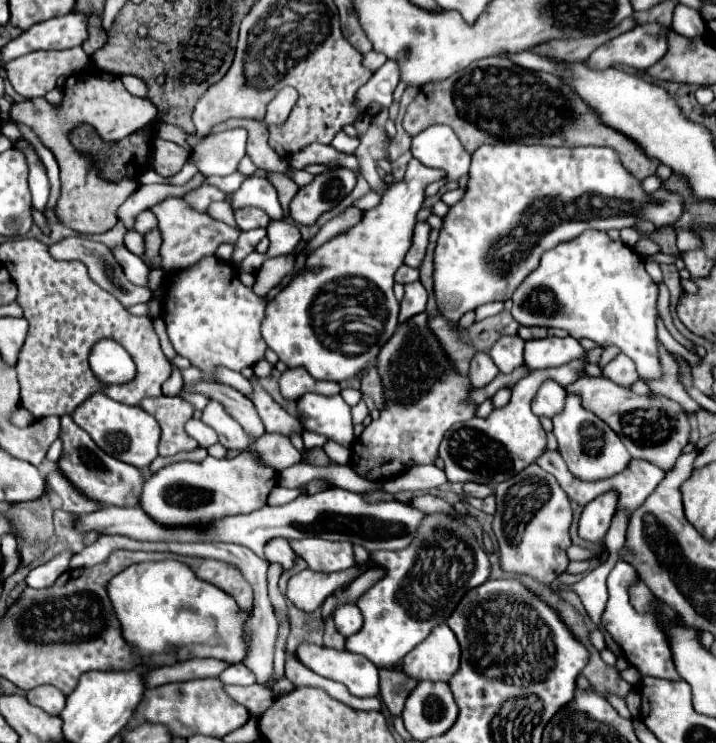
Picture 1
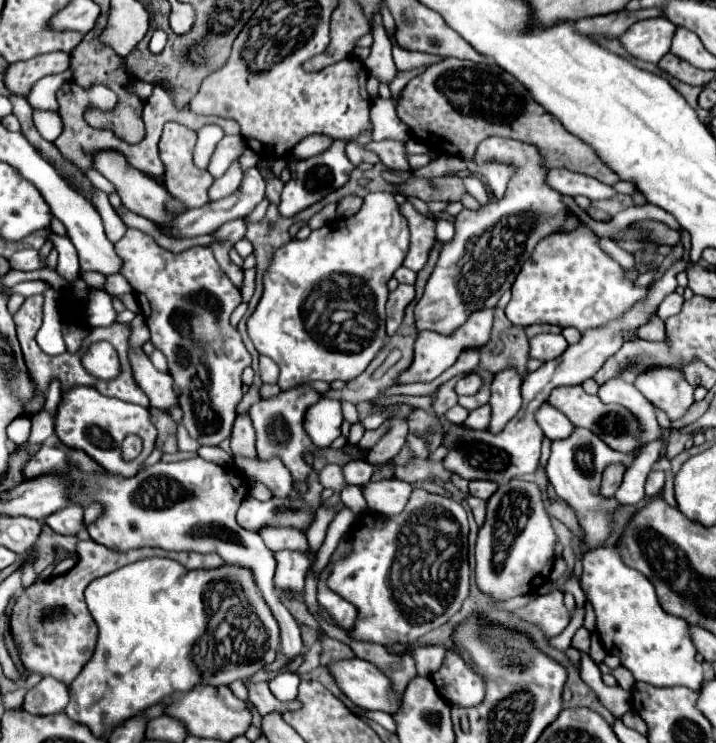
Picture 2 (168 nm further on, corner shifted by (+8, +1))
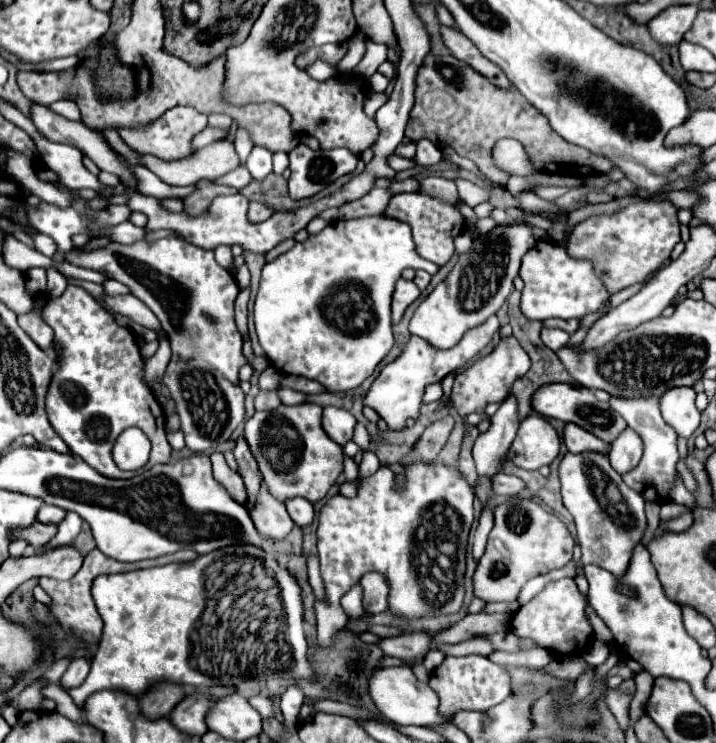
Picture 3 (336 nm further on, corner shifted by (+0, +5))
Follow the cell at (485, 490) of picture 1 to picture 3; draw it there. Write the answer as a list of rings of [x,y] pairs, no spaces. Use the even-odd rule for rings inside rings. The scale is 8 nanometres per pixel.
[[[498,472],[492,478],[492,486],[494,486],[494,492],[500,496],[518,496],[526,488],[524,480],[520,480],[518,476],[502,474],[502,472]]]

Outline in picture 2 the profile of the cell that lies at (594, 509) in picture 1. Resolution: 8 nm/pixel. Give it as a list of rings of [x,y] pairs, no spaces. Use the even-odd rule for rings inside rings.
[[[612,464],[604,470],[602,476],[602,496],[614,496],[614,492],[618,490],[618,486],[622,484],[622,476],[624,476],[624,466],[622,464]]]

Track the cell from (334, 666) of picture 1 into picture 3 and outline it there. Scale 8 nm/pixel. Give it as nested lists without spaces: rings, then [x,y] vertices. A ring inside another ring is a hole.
[[[408,666],[376,670],[370,678],[370,696],[384,718],[400,726],[440,726],[452,722],[452,716],[440,714],[436,692],[428,684],[420,682]]]

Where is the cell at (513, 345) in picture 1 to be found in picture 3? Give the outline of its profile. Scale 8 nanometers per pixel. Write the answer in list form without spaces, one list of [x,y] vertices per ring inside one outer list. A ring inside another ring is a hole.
[[[508,396],[508,400],[504,400],[498,412],[490,418],[490,430],[480,434],[474,444],[472,456],[476,462],[478,476],[492,478],[502,468],[518,426],[520,420],[516,412],[516,400],[514,396]]]

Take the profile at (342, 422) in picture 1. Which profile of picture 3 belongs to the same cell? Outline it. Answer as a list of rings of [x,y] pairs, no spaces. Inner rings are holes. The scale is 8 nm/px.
[[[328,406],[324,408],[324,416],[322,416],[322,426],[326,430],[326,434],[340,446],[344,446],[348,440],[352,440],[354,436],[354,426],[356,426],[356,418],[342,408],[334,408]]]

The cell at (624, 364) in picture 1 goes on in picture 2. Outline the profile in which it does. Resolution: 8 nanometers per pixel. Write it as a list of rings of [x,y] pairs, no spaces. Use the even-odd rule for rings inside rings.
[[[614,376],[600,386],[598,396],[604,404],[614,402],[614,404],[626,406],[638,418],[644,432],[642,444],[648,444],[650,440],[656,440],[660,436],[660,428],[658,428],[652,404],[632,384],[626,384],[624,380],[618,380],[618,376]]]

